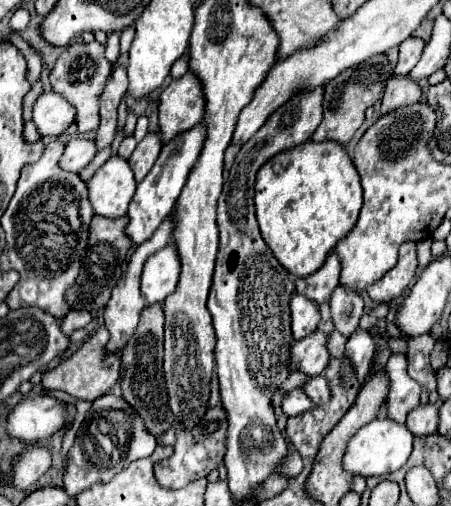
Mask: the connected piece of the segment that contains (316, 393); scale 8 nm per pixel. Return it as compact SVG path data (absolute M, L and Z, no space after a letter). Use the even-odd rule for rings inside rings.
M316 376L316 378L308 378L302 384L302 390L308 394L308 398L314 404L324 404L330 400L330 392L328 392L328 382L324 380L324 376Z

